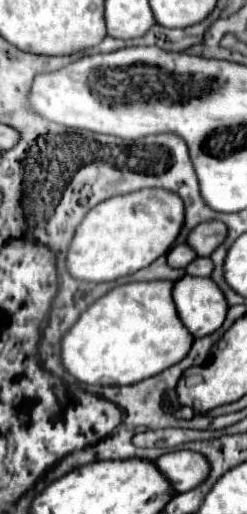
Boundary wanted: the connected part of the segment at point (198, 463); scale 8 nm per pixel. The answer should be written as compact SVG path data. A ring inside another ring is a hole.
M175 450L163 454L155 460L157 470L169 480L175 492L185 492L197 486L205 474L209 474L209 462L201 458L201 454L191 450Z

